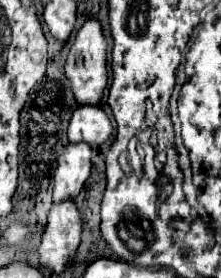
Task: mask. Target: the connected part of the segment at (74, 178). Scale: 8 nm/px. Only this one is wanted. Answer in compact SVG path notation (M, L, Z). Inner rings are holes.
M71 143L63 149L53 175L53 201L77 197L91 171L91 155L87 143Z

